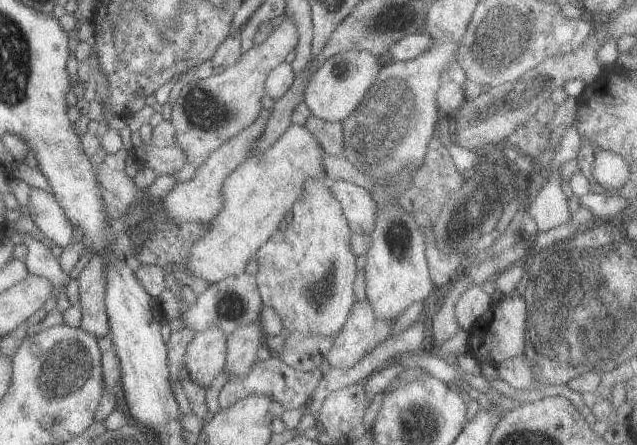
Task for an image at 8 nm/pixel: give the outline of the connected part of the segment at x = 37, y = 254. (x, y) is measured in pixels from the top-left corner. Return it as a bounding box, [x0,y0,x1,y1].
[22,233,69,290]

